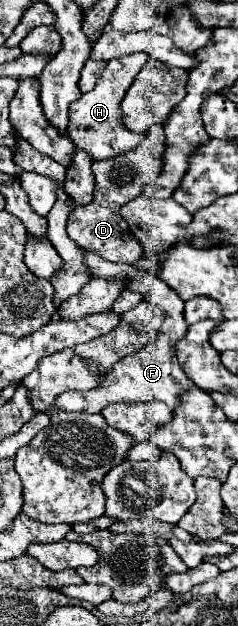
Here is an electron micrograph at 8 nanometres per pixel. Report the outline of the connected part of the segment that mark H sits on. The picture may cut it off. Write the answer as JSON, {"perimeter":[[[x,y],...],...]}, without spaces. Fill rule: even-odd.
{"perimeter":[[[146,53],[124,55],[124,57],[108,61],[96,87],[92,91],[84,93],[78,101],[74,101],[70,105],[70,125],[68,125],[66,135],[72,139],[72,143],[76,147],[90,153],[96,161],[104,161],[104,159],[128,153],[144,141],[144,135],[122,129],[122,125],[120,125],[120,101],[124,99],[128,87],[132,85],[138,71],[146,65],[146,61],[148,61]]]}

